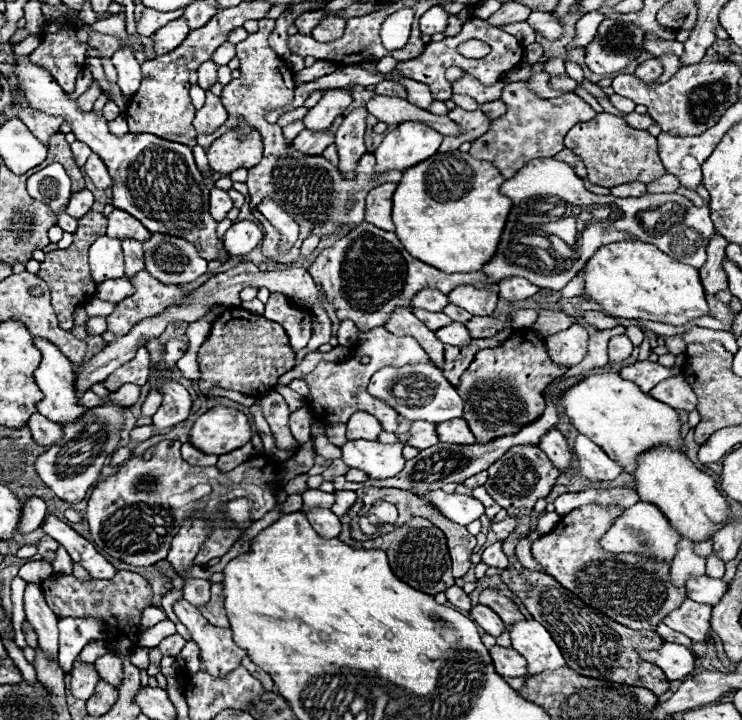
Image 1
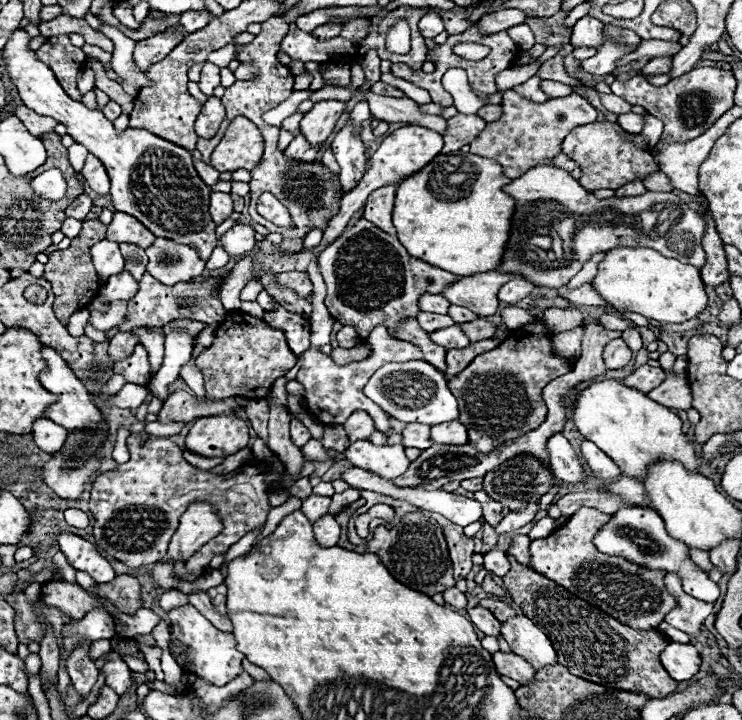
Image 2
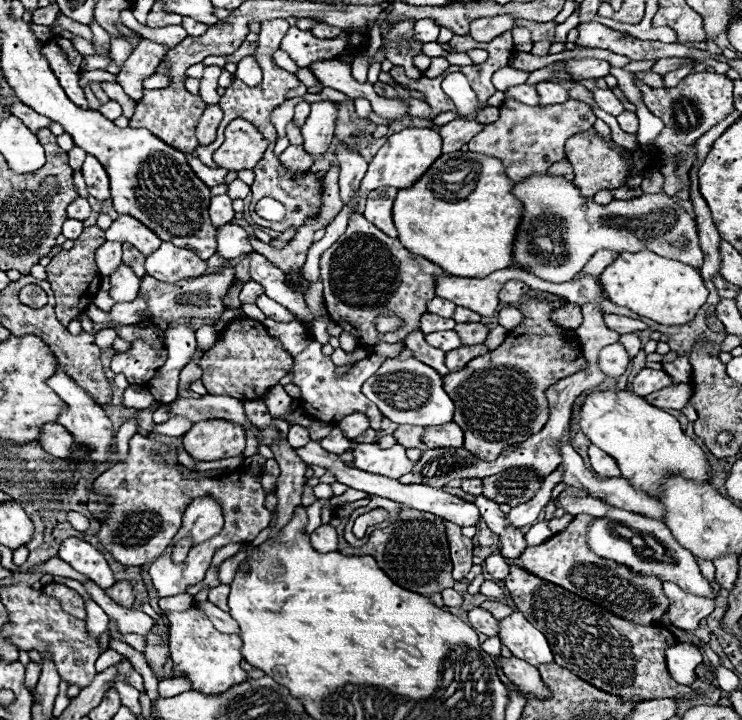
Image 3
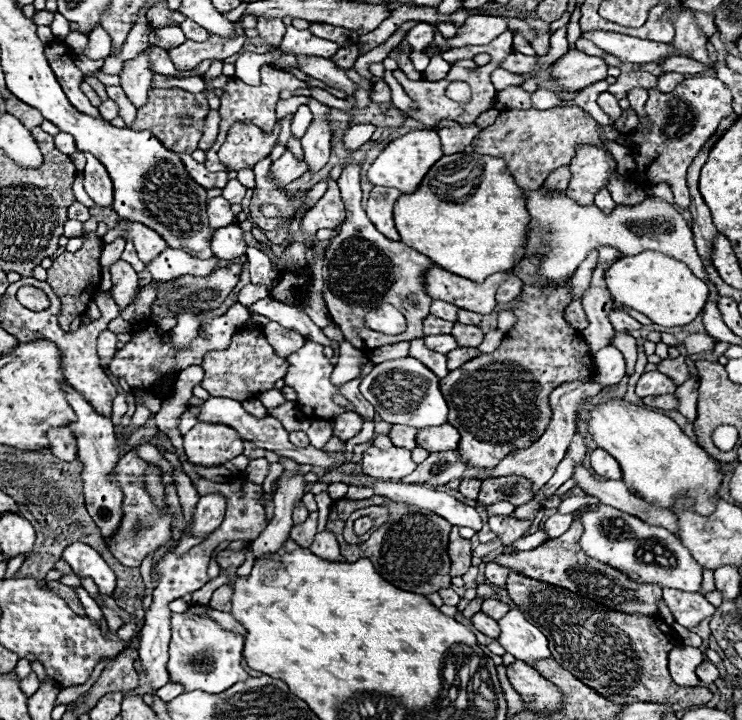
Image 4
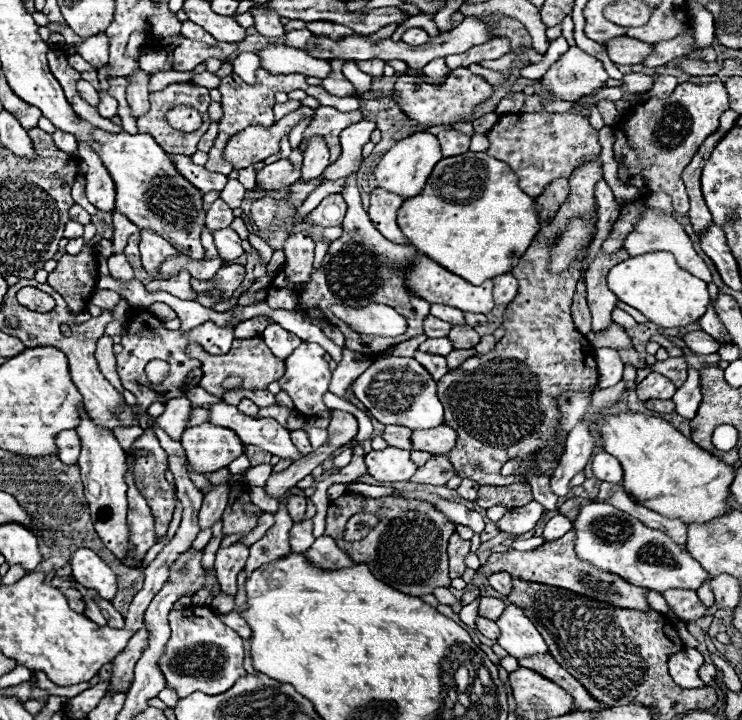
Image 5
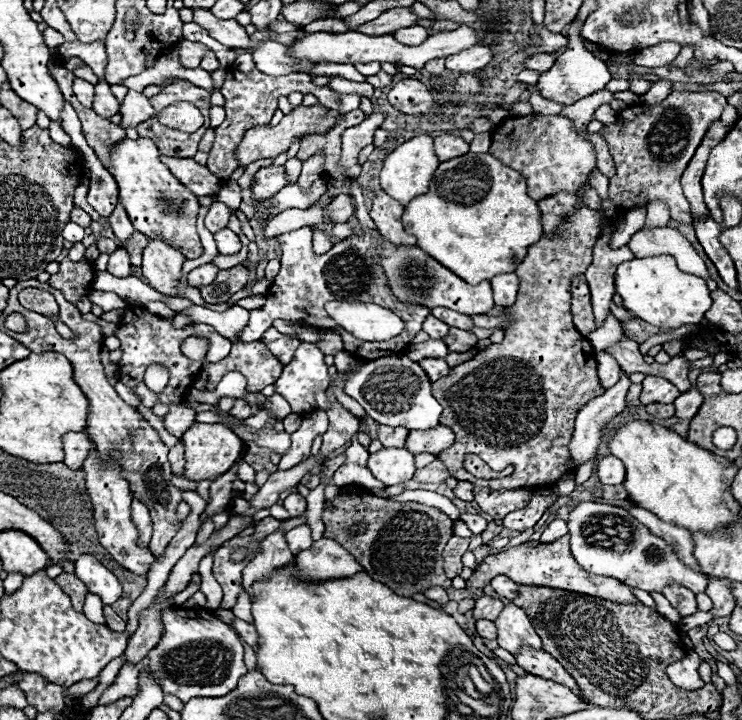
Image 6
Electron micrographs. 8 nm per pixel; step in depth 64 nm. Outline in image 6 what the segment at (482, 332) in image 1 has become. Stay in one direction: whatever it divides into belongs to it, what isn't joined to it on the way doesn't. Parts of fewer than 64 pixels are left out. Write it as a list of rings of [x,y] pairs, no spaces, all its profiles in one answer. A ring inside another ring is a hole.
[[[450,328],[448,336],[444,340],[446,340],[446,346],[450,352],[466,352],[466,350],[474,348],[478,342],[478,338],[472,332],[466,332],[460,328]]]

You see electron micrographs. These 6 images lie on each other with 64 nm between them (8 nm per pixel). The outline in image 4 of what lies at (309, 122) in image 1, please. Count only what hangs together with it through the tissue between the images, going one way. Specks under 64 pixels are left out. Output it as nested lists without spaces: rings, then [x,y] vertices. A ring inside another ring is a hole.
[[[314,98],[308,102],[308,106],[312,110],[313,121],[300,142],[304,148],[304,160],[308,164],[308,170],[318,172],[330,158],[332,133],[327,119],[328,106],[320,104]]]

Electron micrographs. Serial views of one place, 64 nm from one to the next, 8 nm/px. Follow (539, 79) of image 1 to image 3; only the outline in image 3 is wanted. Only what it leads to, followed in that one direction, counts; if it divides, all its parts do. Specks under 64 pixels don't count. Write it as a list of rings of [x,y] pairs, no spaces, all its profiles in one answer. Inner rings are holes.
[[[522,84],[522,86],[514,86],[510,88],[510,98],[522,102],[522,104],[530,104],[530,106],[536,106],[538,104],[538,94],[534,88]]]

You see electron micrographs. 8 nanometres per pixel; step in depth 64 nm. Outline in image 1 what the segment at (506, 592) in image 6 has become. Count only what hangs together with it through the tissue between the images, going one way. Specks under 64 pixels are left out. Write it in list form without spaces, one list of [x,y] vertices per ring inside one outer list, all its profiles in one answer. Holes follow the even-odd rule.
[[[496,542],[496,544],[492,544],[490,548],[486,548],[484,554],[482,554],[482,562],[484,562],[488,568],[506,570],[506,568],[508,568],[508,558],[506,558],[506,554],[502,552],[502,544]]]

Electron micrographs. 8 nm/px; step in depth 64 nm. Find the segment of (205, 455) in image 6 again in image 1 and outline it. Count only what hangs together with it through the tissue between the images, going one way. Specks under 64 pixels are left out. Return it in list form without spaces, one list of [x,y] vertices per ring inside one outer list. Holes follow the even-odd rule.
[[[216,406],[202,414],[190,430],[190,444],[204,454],[216,456],[242,448],[250,438],[248,416],[226,406]]]

